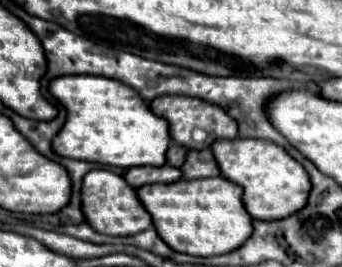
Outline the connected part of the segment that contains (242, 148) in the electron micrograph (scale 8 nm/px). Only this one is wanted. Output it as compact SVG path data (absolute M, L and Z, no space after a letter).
M215 140L211 152L217 160L221 176L243 188L245 210L255 220L281 220L299 212L309 196L309 176L299 162L295 162L281 146L269 144L267 140Z

